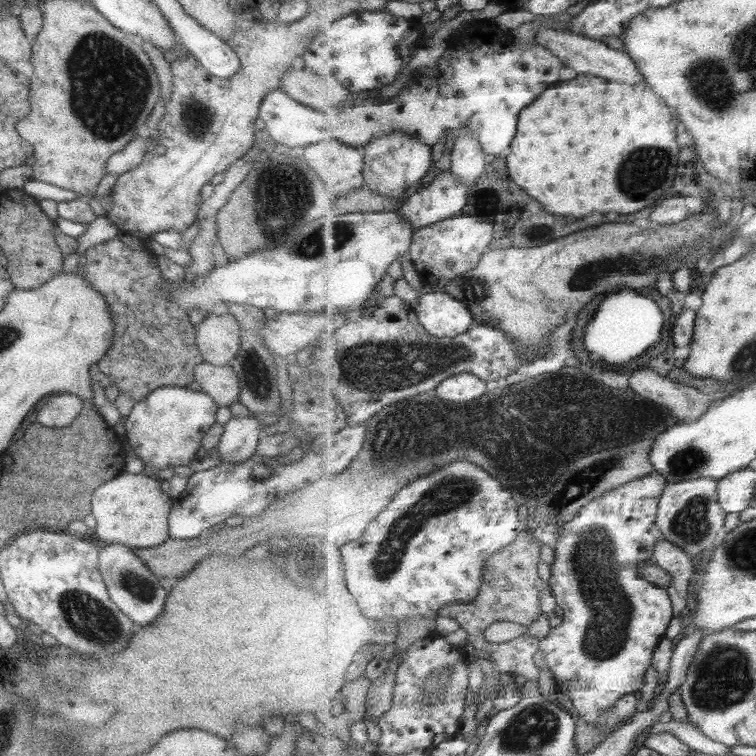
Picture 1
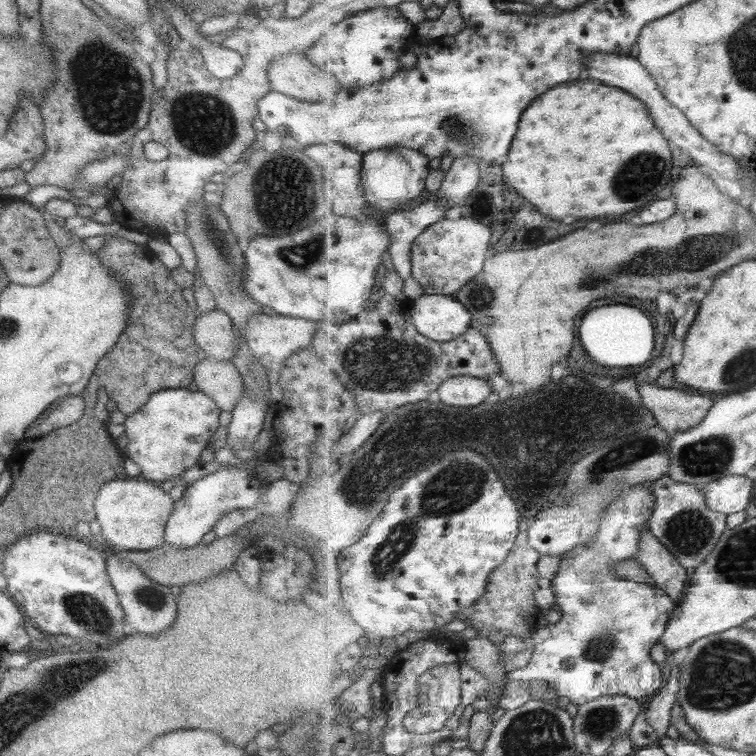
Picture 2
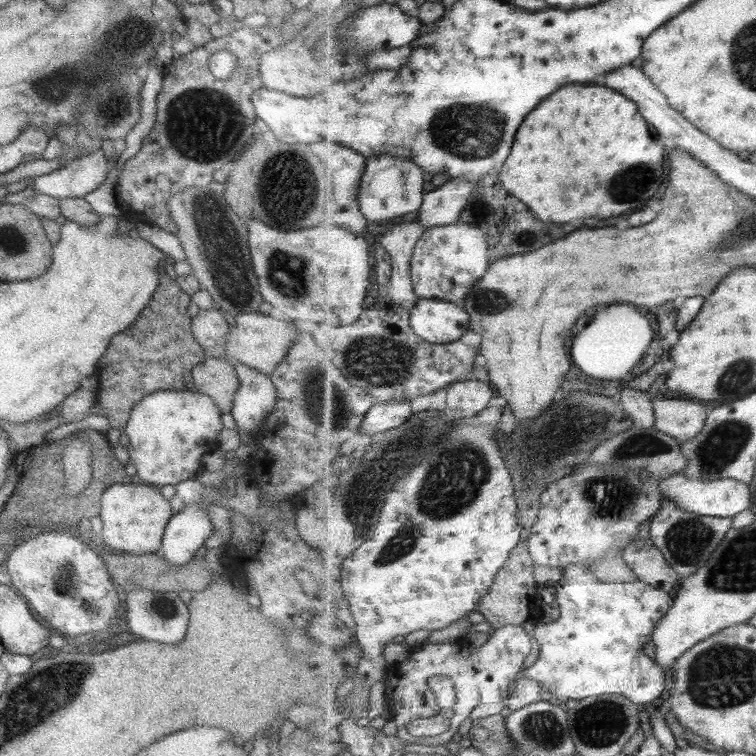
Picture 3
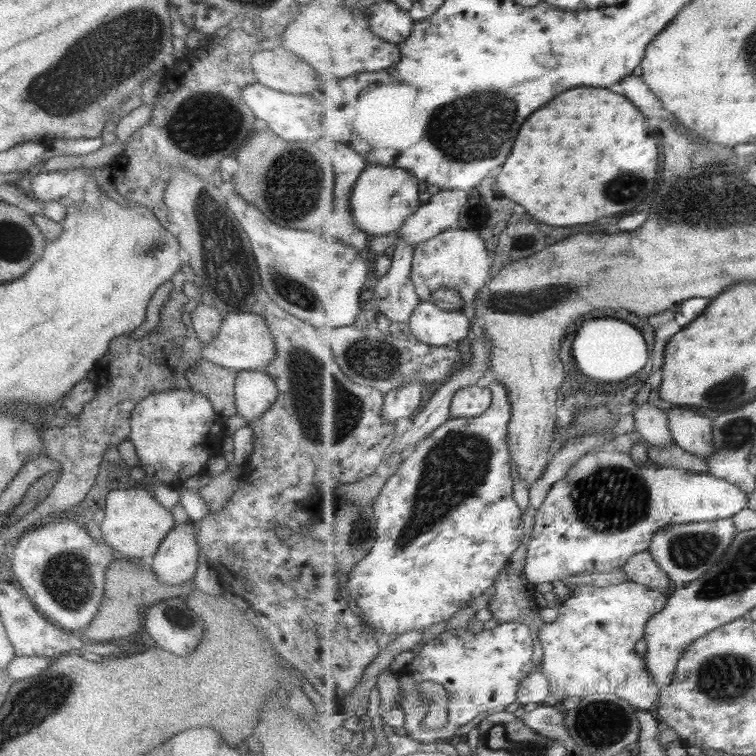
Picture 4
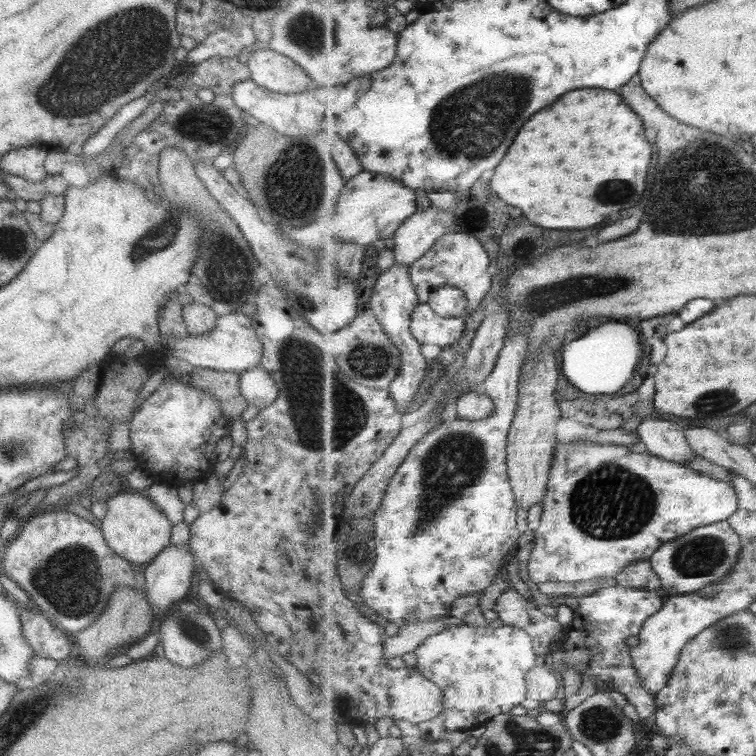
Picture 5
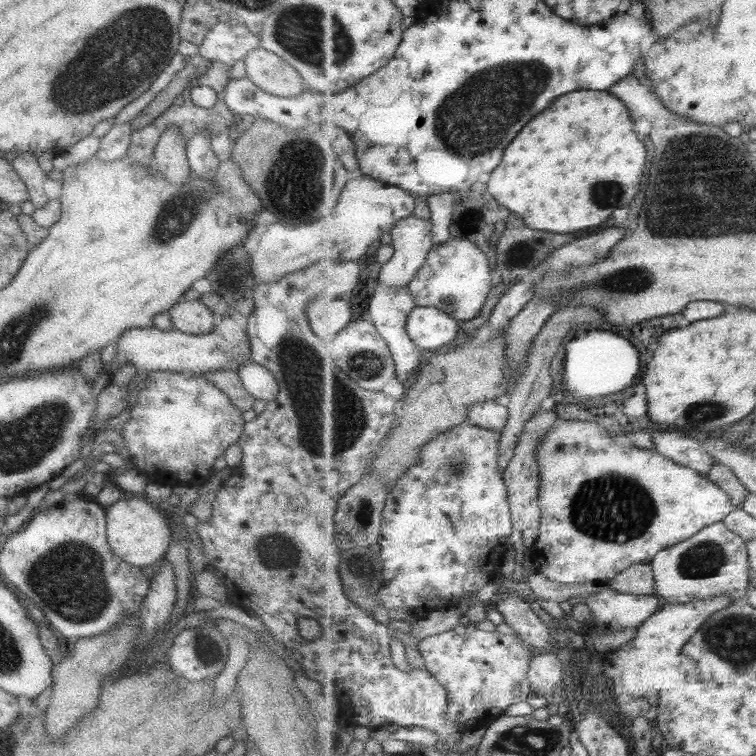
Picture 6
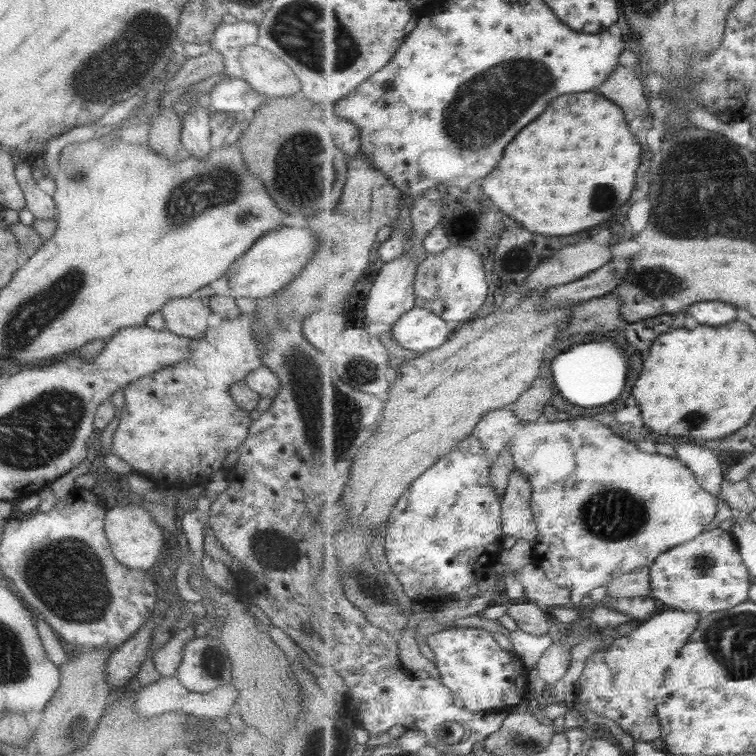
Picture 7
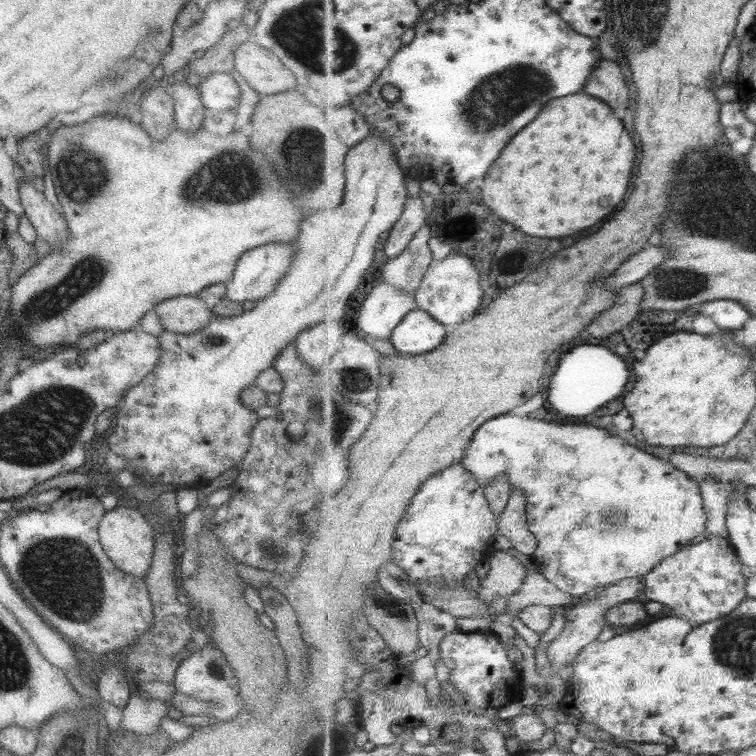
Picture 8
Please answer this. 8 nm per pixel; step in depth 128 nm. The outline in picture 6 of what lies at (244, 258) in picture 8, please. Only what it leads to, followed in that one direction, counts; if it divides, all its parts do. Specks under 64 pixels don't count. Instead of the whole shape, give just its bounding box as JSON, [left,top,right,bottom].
[249,175,416,283]

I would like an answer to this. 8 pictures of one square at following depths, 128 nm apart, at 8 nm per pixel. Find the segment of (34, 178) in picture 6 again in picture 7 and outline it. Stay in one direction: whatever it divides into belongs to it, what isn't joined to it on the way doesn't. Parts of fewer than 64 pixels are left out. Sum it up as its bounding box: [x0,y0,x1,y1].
[14,163,58,219]

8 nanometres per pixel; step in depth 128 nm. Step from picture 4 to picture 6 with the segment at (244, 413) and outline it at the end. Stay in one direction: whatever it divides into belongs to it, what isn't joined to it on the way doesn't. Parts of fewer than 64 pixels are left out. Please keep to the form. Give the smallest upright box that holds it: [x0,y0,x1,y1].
[237,362,278,401]

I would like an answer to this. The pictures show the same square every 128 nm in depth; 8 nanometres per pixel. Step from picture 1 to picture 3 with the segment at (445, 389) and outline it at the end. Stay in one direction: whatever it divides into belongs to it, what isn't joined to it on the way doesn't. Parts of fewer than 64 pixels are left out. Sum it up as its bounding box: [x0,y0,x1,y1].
[446,380,495,416]

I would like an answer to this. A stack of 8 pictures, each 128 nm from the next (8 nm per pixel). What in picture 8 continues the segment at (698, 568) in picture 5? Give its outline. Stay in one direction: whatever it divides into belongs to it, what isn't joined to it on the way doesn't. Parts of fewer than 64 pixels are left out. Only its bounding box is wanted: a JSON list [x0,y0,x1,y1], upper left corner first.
[644,536,748,625]

